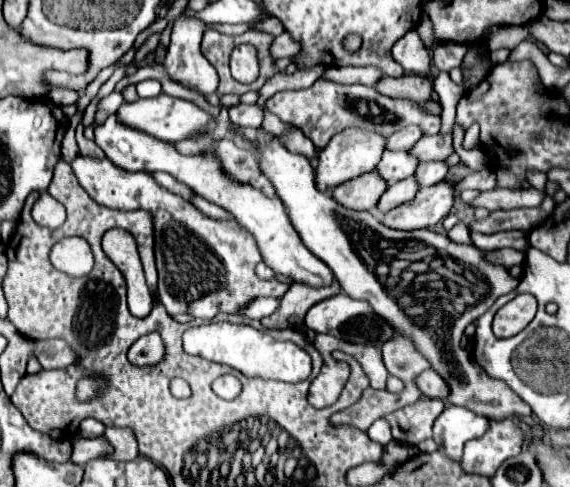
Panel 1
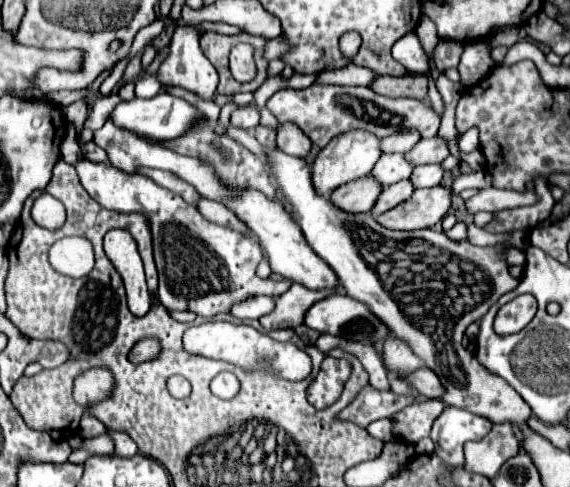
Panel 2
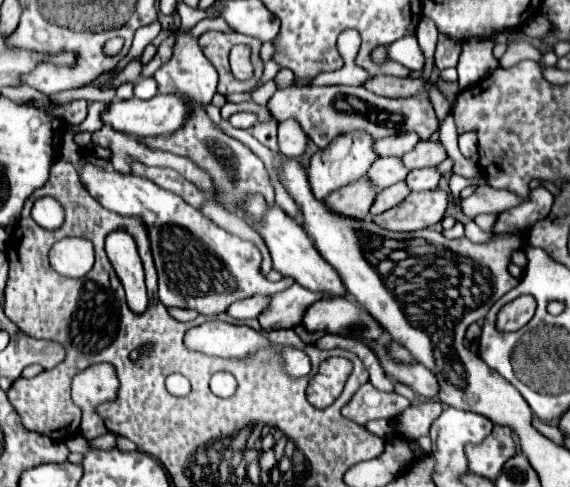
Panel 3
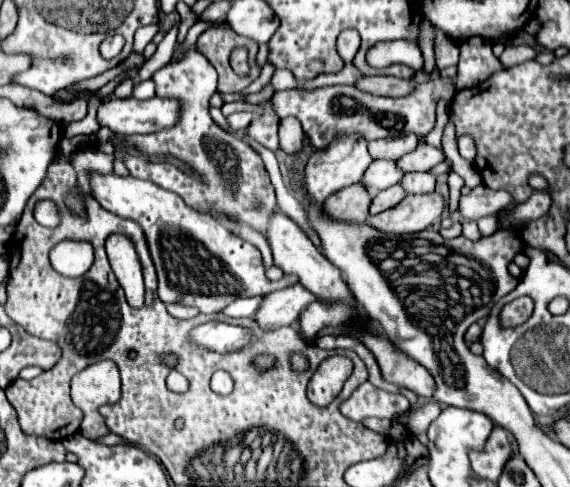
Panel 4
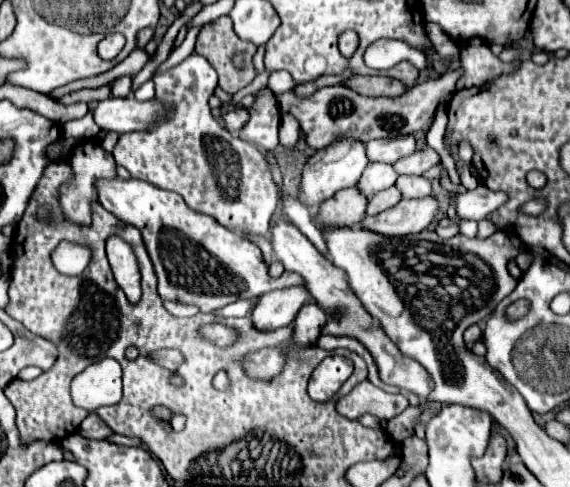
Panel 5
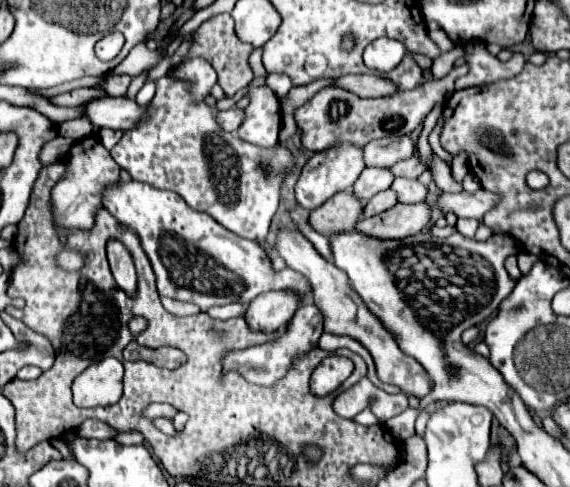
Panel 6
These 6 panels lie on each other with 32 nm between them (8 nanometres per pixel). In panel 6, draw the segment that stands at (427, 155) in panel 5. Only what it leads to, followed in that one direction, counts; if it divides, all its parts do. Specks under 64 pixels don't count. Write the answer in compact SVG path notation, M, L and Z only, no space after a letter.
M416 154L410 156L408 160L402 160L402 162L394 164L390 168L390 172L392 172L394 178L398 178L398 176L402 176L402 178L418 178L424 170L426 170L426 166L420 162L420 158Z

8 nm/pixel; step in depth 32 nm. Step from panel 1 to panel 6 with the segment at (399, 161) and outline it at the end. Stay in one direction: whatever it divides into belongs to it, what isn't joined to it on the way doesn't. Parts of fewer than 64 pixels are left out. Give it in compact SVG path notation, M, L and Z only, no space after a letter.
M364 168L360 178L352 184L350 190L360 202L368 202L374 194L388 190L392 180L394 176L386 168Z

